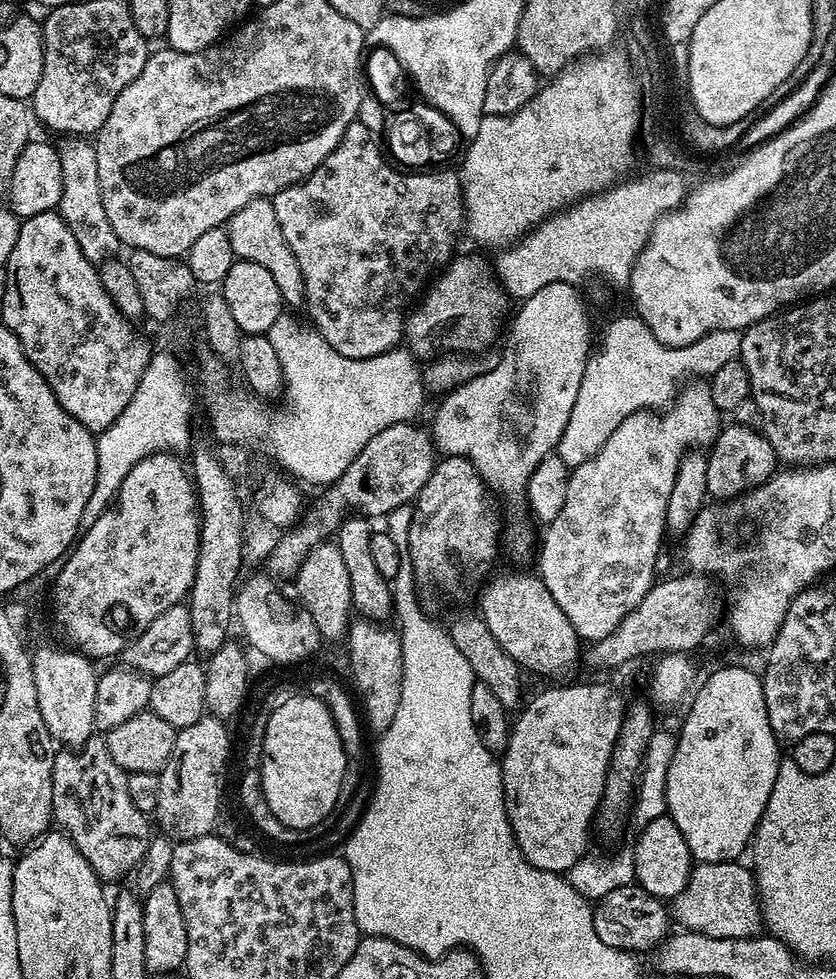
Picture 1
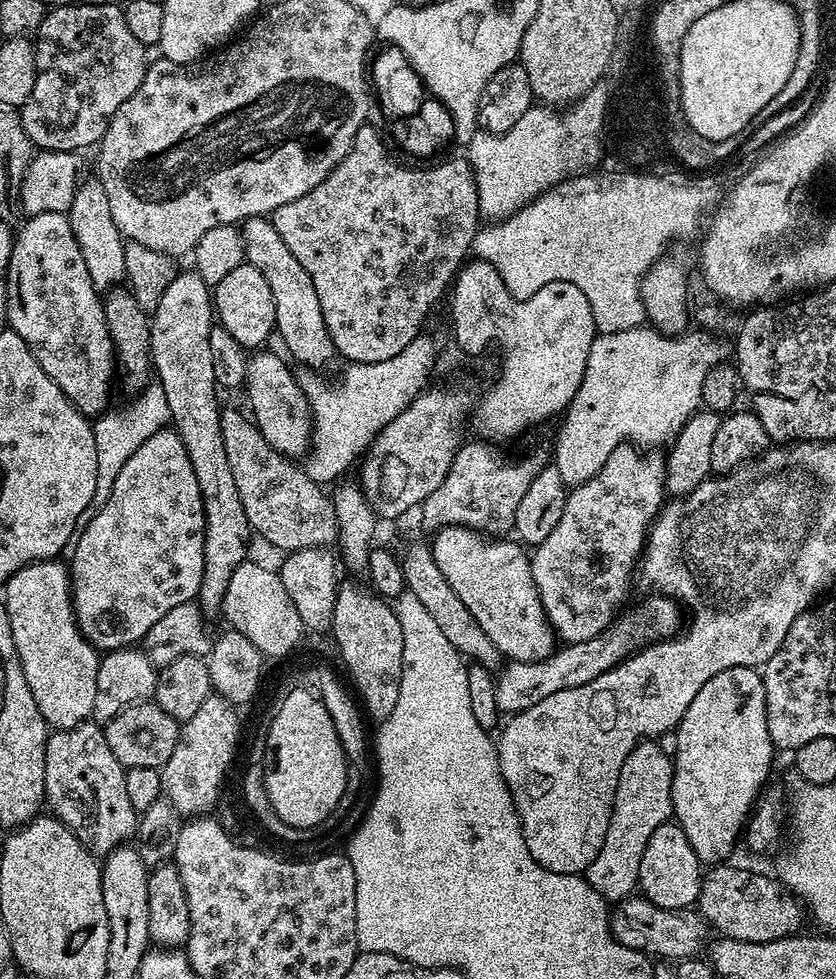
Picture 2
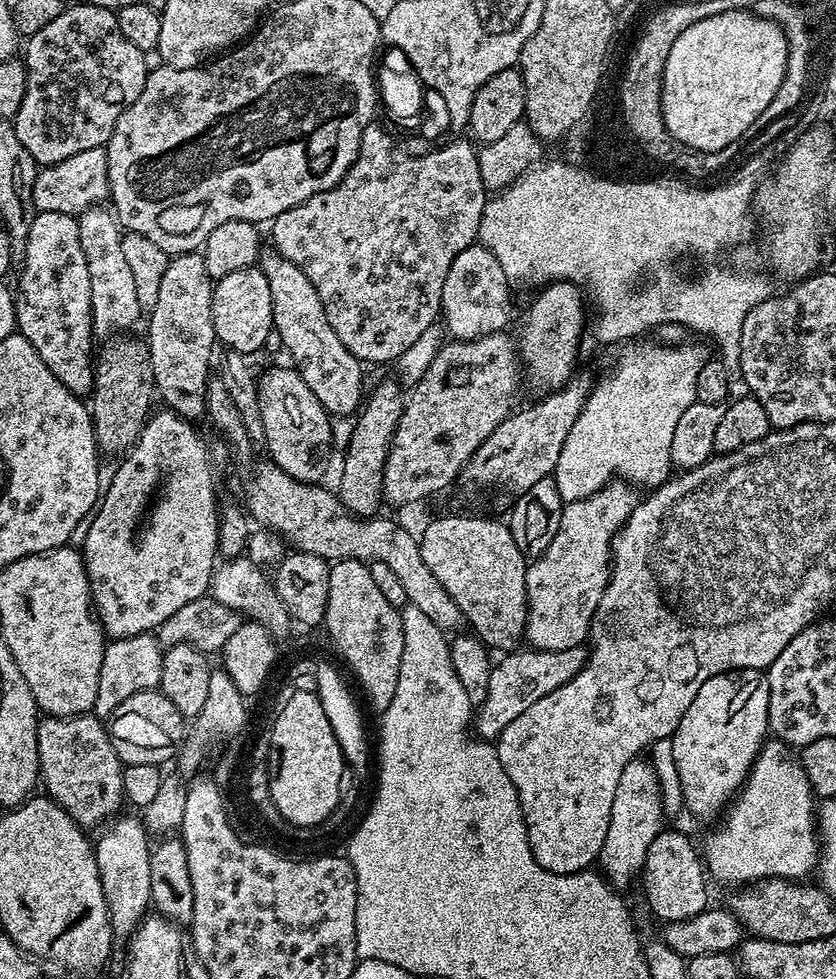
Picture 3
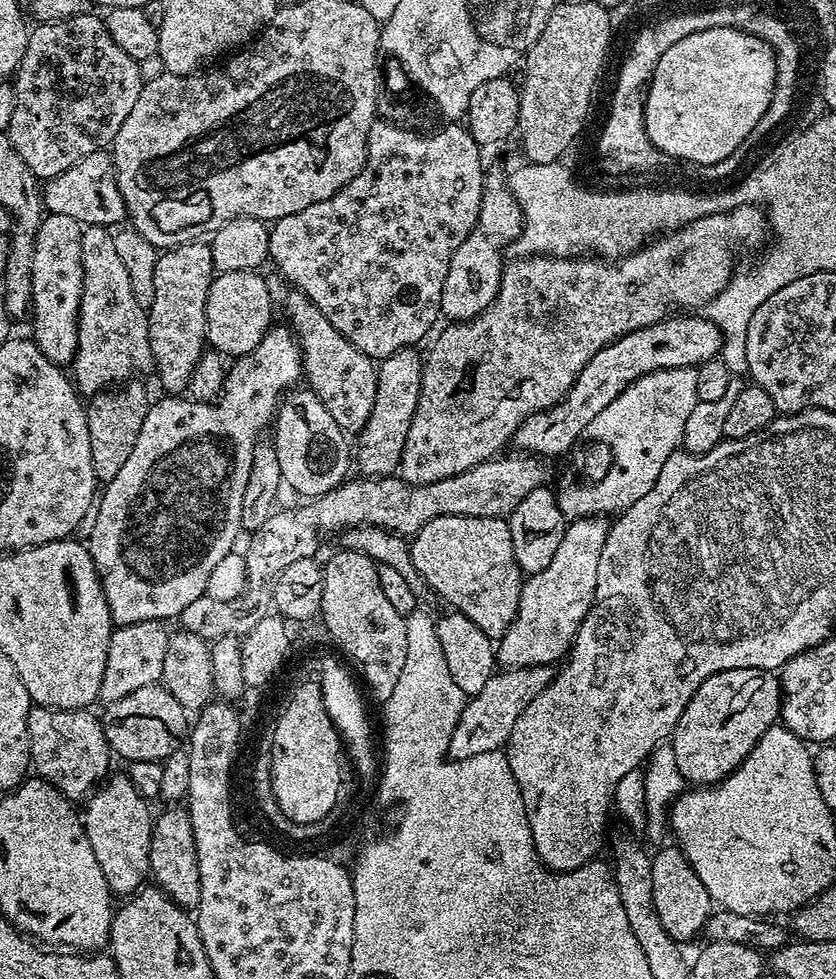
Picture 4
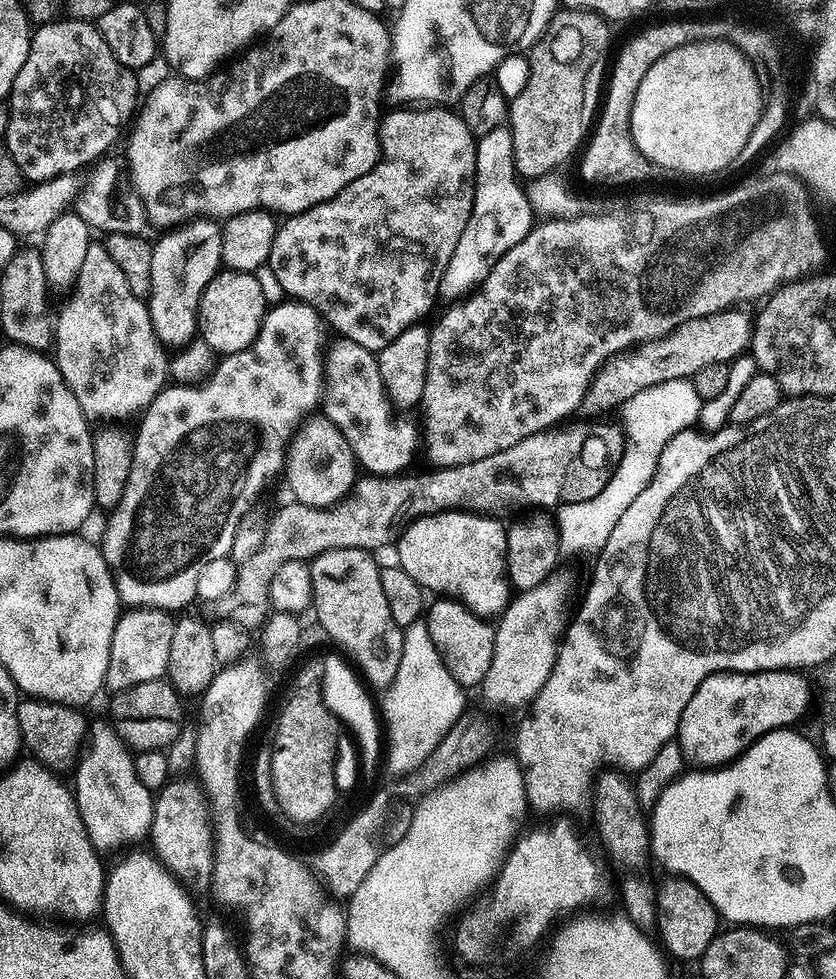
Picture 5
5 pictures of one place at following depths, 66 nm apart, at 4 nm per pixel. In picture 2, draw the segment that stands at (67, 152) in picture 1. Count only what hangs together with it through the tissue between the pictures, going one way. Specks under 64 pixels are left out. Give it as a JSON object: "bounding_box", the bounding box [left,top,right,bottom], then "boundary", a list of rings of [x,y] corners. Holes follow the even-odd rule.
{"bounding_box":[68,179,126,290],"boundary":[[[99,179],[81,183],[74,194],[74,202],[68,207],[68,221],[72,227],[74,238],[78,242],[78,250],[82,250],[82,258],[86,262],[86,270],[90,270],[90,282],[98,290],[115,288],[125,279],[126,243],[120,235],[118,226],[114,226],[114,218],[110,218],[110,202],[106,202],[106,190]]]}

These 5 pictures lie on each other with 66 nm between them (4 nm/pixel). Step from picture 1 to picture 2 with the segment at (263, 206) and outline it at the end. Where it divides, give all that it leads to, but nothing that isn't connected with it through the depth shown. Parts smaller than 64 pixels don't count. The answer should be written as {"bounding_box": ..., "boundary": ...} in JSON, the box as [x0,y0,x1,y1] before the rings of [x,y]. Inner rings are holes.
{"bounding_box":[240,216,337,370],"boundary":[[[251,216],[243,221],[240,233],[244,239],[245,261],[255,266],[262,278],[266,278],[270,294],[274,294],[275,331],[278,336],[280,332],[281,342],[288,347],[298,363],[309,364],[312,370],[320,370],[316,368],[337,359],[336,347],[322,318],[322,306],[318,306],[314,282],[310,282],[310,274],[306,274],[298,258],[290,254],[286,242],[282,242],[282,234],[274,230],[271,219],[268,216]]]}

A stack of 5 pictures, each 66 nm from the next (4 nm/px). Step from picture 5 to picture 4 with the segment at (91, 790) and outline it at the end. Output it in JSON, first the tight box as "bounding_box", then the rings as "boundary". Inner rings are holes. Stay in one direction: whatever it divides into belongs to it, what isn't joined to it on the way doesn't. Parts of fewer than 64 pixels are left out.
{"bounding_box":[82,774,154,898],"boundary":[[[112,774],[87,797],[87,804],[82,810],[86,838],[94,850],[94,858],[98,858],[98,866],[102,866],[108,889],[116,898],[139,892],[150,876],[148,863],[154,812],[148,809],[151,808],[149,801],[134,790],[134,782],[130,782],[128,775]]]}

